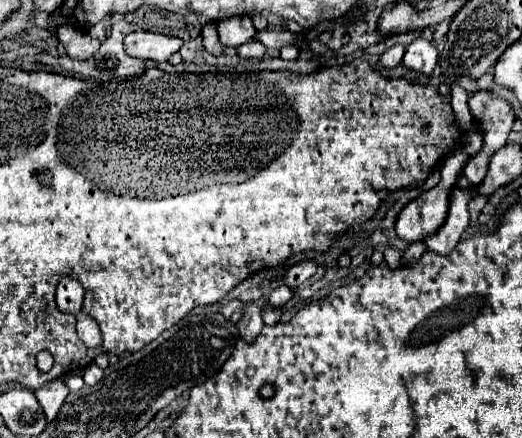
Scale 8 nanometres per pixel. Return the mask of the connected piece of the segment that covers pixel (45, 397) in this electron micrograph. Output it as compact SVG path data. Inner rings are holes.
M54 379L52 383L46 383L44 387L36 389L34 395L40 401L40 405L42 405L48 421L52 421L56 417L58 409L62 407L66 395L68 395L68 387L60 379Z

